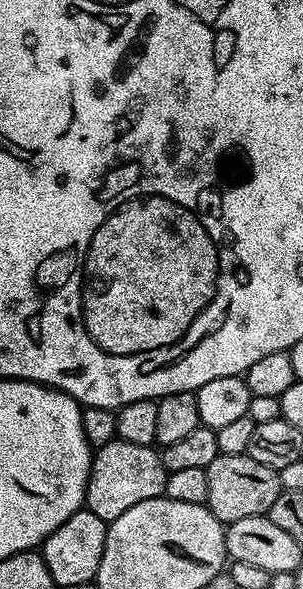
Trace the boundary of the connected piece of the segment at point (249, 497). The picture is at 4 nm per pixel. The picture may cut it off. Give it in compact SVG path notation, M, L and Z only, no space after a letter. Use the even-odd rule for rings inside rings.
M239 454L218 455L211 466L205 468L207 474L207 507L211 515L223 525L231 525L243 518L255 518L268 514L275 498L283 491L278 469L263 466L255 458Z

